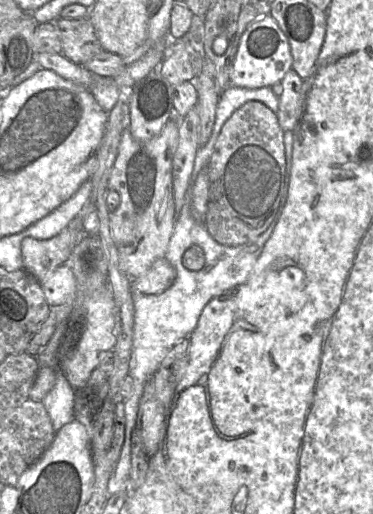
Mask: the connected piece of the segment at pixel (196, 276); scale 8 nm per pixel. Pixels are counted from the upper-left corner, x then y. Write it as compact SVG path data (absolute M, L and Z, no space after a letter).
M230 85L220 95L216 109L216 119L211 136L208 142L200 146L197 151L193 172L185 195L185 203L178 214L174 231L165 254L165 258L176 271L176 280L174 284L160 294L142 294L138 290L131 290L135 316L129 374L133 379L133 387L131 394L124 401L124 441L114 470L107 484L108 495L114 494L121 489L127 489L127 480L130 470L131 437L132 432L136 427L139 401L142 397L146 383L152 379L153 374L157 371L160 363L168 354L169 350L181 340L190 337L195 330L200 315L207 303L225 290L238 286L249 278L255 265L261 257L267 242L278 225L287 201L292 172L293 131L284 131L286 174L284 177L284 187L280 206L268 229L257 237L257 239L237 247L219 244L211 237L205 223L195 219L192 214L193 187L198 173L205 166L207 166L224 123L229 119L234 111L251 100L262 102L275 114L278 111L279 96L275 95L271 87L249 89Z

